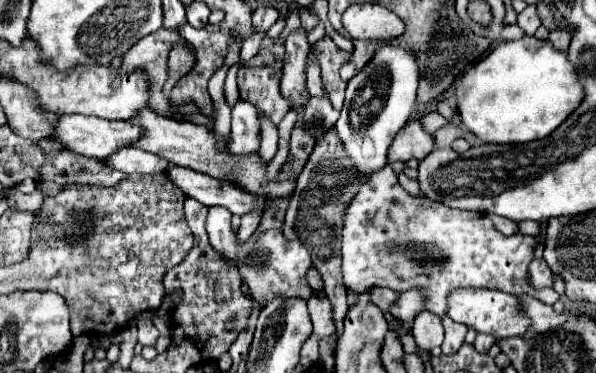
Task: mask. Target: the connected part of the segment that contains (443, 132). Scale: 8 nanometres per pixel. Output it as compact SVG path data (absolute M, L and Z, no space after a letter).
M447 124L447 126L439 128L439 130L433 134L433 138L435 138L435 148L447 148L447 146L451 146L451 142L453 142L455 138L465 138L465 140L467 140L469 144L473 144L473 146L479 144L479 140L475 140L471 132L459 128L459 126L453 126L453 124Z

